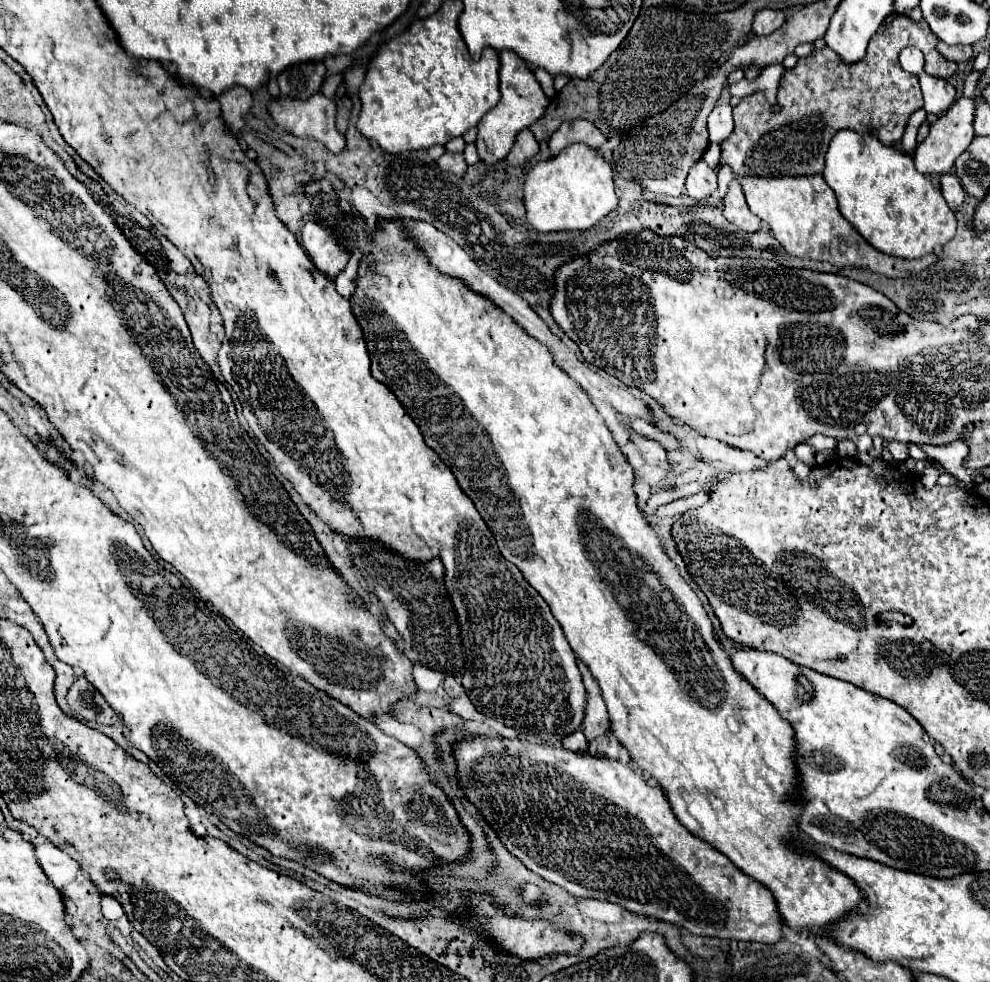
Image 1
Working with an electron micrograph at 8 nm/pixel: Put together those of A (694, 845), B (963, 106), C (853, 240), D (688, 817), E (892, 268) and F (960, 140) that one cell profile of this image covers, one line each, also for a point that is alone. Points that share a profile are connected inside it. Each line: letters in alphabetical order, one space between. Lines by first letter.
A
B F
C E
D

